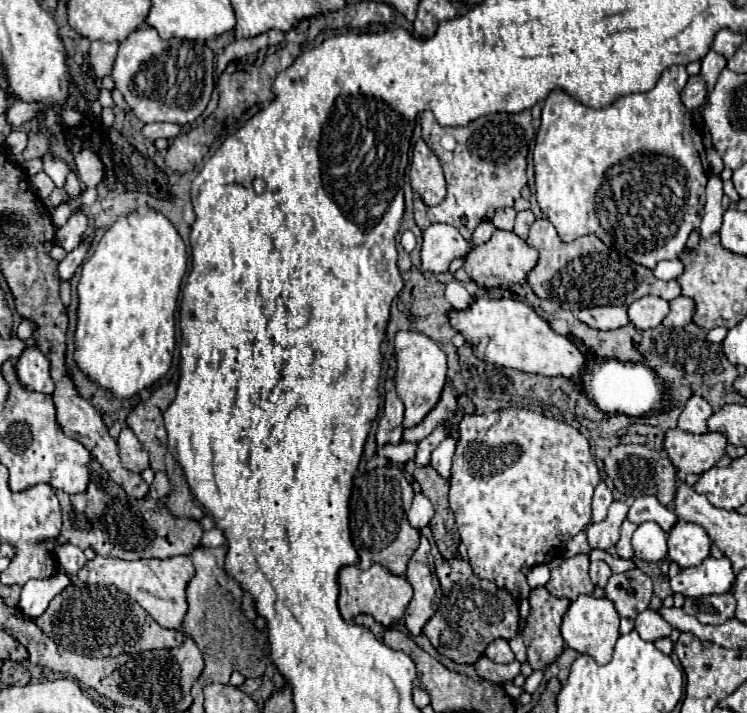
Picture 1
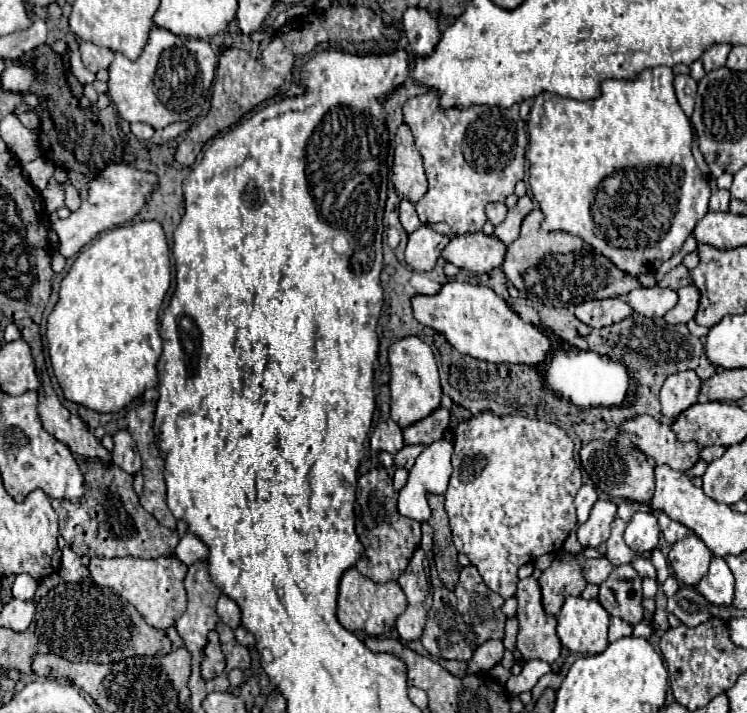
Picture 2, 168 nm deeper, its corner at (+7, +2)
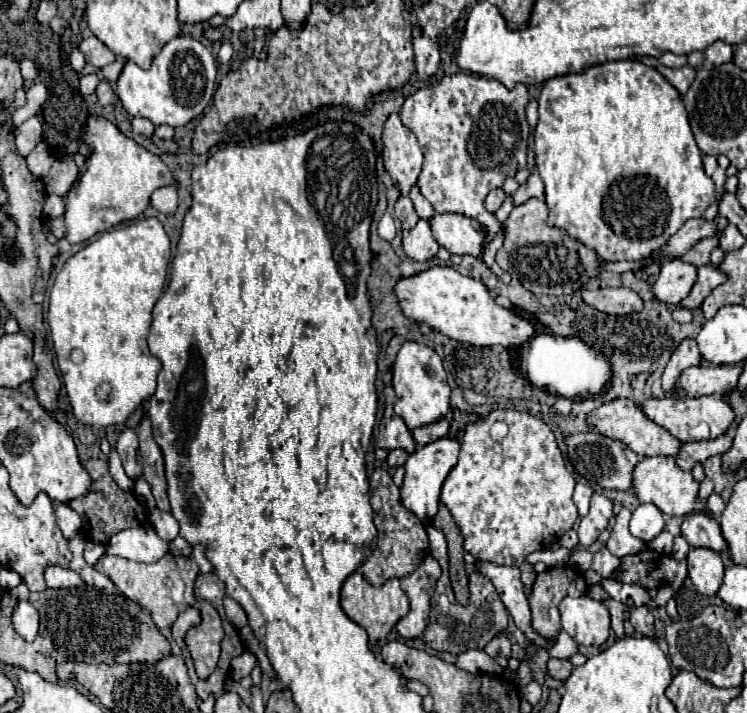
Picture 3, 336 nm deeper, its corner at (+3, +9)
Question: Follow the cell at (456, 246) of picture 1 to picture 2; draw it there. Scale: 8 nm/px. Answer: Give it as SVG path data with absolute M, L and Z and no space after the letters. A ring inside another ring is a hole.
M421 225L409 235L409 243L405 249L405 261L415 271L431 271L437 263L437 257L451 241L449 235L433 231L429 225Z

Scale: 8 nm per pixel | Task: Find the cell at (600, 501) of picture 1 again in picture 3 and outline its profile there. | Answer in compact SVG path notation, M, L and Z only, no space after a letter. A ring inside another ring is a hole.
M577 484L577 486L575 486L573 502L575 502L575 506L577 506L579 516L585 516L585 514L589 512L589 500L591 500L591 494L593 494L591 486L587 486L587 484Z

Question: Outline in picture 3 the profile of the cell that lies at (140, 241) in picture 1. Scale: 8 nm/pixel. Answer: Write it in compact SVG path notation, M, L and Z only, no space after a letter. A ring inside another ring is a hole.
M145 218L99 234L91 244L71 256L63 270L57 274L49 296L47 320L69 404L73 408L73 416L81 424L93 428L123 424L143 400L155 394L161 362L151 356L147 348L147 334L153 306L165 286L169 260L169 236L157 218Z

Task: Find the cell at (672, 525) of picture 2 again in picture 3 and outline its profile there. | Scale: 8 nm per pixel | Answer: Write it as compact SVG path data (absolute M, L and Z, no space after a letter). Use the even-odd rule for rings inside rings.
M711 514L685 516L681 532L693 548L709 548L713 552L725 552L729 548L719 530L719 522Z

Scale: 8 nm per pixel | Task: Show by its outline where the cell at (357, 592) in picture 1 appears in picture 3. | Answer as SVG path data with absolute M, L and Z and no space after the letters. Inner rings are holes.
M353 572L341 588L341 608L353 622L357 622L361 628L365 628L369 642L375 644L379 640L385 640L387 634L391 632L391 628L397 624L397 620L409 612L409 600L407 600L405 592L401 590L397 578L391 578L383 586L375 588L363 578L361 572Z

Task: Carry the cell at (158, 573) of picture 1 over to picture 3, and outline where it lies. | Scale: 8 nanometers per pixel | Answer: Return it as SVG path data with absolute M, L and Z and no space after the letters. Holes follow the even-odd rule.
M103 554L99 562L95 564L95 570L109 576L113 584L129 600L137 602L143 610L147 610L159 630L169 628L177 620L177 614L189 606L187 596L185 596L185 582L195 582L195 578L199 576L199 568L193 558L171 556L171 554L165 554L161 560L153 564L143 564L143 562L133 562L133 560L125 560L119 556Z

